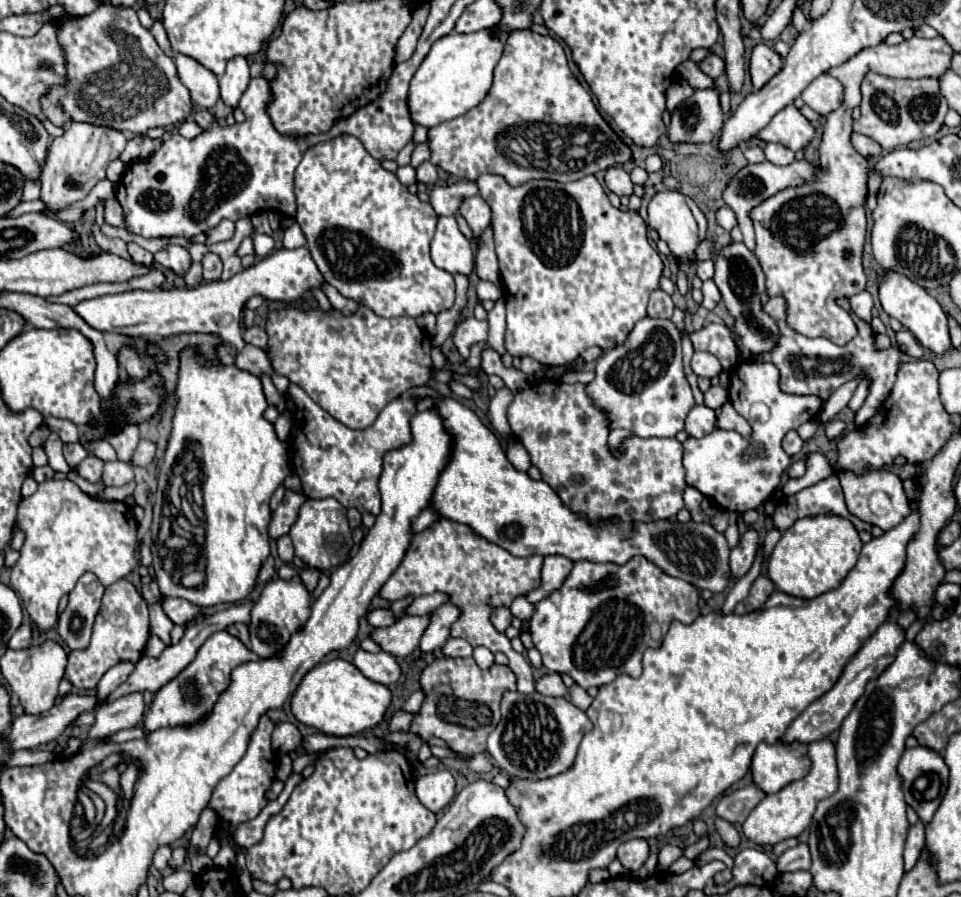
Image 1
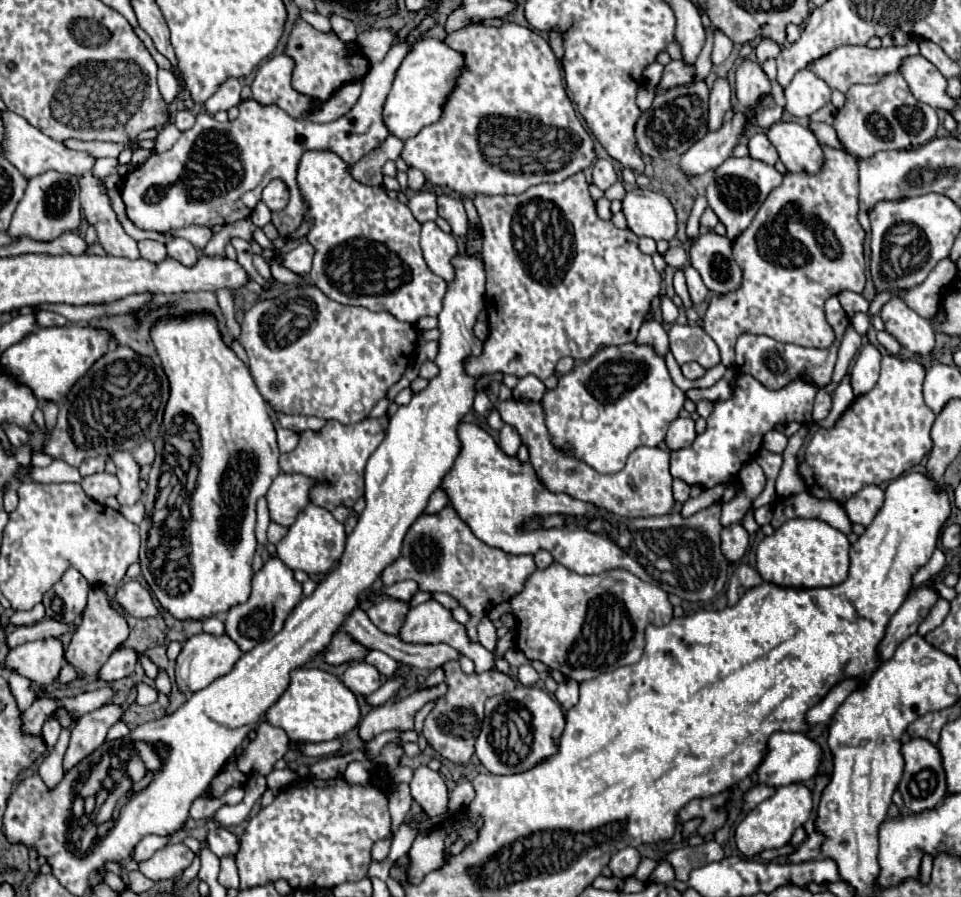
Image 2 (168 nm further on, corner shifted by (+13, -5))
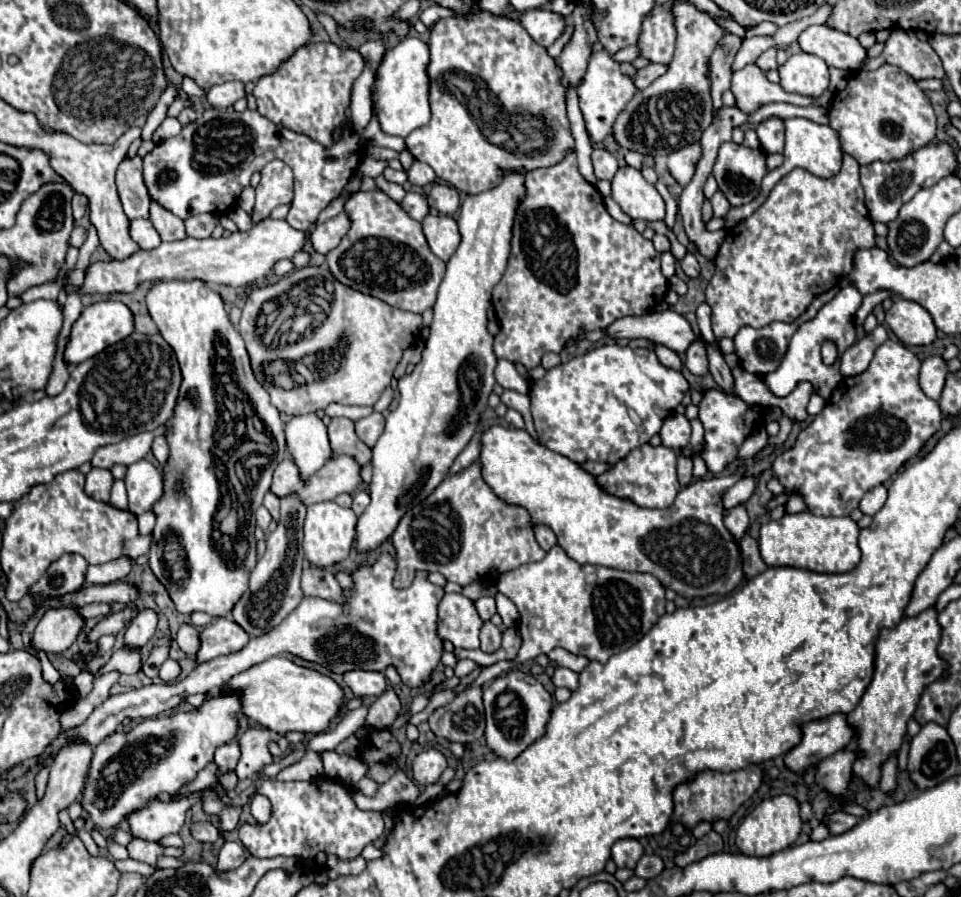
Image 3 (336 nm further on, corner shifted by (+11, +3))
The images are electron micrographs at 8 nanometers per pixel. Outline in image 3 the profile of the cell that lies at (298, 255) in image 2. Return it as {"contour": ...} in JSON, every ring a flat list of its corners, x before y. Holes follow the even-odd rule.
{"contour":[[344,212,320,226,314,226,314,230,310,234,310,242,312,242,314,250,318,254,326,254,328,250,336,248,340,238,348,232,348,226,350,226,350,222,348,222,348,218,344,218]]}

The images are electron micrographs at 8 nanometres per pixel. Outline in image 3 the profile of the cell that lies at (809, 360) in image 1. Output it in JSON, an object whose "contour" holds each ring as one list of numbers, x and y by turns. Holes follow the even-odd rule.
{"contour":[[834,286,834,288,830,288,828,292,824,292,822,296,816,296,814,302,808,306,808,310,806,310,796,322,792,322,792,324,772,322,772,324,768,324,768,326,764,326,764,328,744,326,744,328,736,334,736,338,734,338,736,356,738,356,738,360,740,360,740,366,744,366,744,370,748,370,748,372,752,372,752,374,758,374,758,376,764,376,764,374,774,372,774,370,780,366,780,362,782,362,782,358,784,358,784,354,786,354,786,348,788,348,788,344,790,344,790,338,796,334,796,328,800,328,800,324,804,324,804,322,816,318,818,310,820,310,826,302,830,302,838,292,840,292,840,286]]}

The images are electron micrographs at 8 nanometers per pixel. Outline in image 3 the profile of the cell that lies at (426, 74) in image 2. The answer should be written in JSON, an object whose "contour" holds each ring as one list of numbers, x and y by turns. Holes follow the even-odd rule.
{"contour":[[404,38,396,44,382,60,380,78,376,80,376,114,380,118,380,126,386,134,406,138,412,130,430,122,430,78,428,78,428,64,430,64,430,46,416,38]]}

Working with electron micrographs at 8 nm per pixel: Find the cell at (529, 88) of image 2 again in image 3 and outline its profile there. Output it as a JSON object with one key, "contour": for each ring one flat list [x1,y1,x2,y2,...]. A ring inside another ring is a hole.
{"contour":[[474,12,466,20,458,18,442,18,430,34,430,66,428,66,428,76,430,76,430,108,432,108,432,120,416,128,410,136,406,136,406,148,408,152,418,160,426,162,438,178,454,186,456,190,462,190,466,194,480,194,486,190,492,190,500,184,502,176,506,172,518,172,518,174,528,174,530,170,536,168,550,168,560,164,570,150,574,150,574,138,570,132,570,120,566,116,566,92,562,86,562,68,558,66,558,60,552,58,544,46,536,44,530,34,524,30,520,20,508,18,508,16,494,16,488,12]]}

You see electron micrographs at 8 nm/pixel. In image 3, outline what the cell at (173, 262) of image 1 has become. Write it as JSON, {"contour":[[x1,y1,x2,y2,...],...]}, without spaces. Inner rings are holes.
{"contour":[[142,218,130,222,130,236,144,250,154,250,162,242,160,236,156,234,156,228,152,226,152,222,150,220,142,220]]}

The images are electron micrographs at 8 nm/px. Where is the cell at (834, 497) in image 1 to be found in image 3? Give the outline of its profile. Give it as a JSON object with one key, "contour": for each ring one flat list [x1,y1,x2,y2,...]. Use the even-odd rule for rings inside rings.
{"contour":[[790,494,788,502,786,502,786,514,796,514,796,512,804,512,808,506,804,502,804,498,800,494]]}

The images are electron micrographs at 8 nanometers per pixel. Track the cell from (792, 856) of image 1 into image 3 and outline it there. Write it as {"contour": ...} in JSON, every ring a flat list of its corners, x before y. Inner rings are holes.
{"contour":[[832,812,828,816,824,816,824,826,830,830,830,834,844,834,848,832,852,826,856,826,858,818,844,814,844,812]]}

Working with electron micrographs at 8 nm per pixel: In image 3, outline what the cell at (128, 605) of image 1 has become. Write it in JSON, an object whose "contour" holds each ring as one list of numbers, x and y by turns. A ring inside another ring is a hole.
{"contour":[[124,608,124,610,118,612,118,614,106,616,106,618,102,618,102,620,86,634,86,640,88,640,88,642,96,642,96,640,98,640,100,636,104,636,104,634,116,636,116,634,120,634,120,632,126,628,126,622,132,620,132,618,134,618,134,610,132,610,132,608]]}

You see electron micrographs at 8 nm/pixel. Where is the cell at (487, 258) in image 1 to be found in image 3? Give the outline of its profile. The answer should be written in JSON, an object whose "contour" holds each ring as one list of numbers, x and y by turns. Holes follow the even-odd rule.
{"contour":[[406,192,404,200,402,200,404,210,408,210,408,214,412,218,416,218,418,222,430,212,430,204,428,204,428,196,420,194,420,192]]}

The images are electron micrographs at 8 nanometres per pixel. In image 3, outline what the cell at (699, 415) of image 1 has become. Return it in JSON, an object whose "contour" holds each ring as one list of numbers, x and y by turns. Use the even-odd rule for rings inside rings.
{"contour":[[672,414,660,430,662,446,682,450,690,442,690,420,684,414]]}

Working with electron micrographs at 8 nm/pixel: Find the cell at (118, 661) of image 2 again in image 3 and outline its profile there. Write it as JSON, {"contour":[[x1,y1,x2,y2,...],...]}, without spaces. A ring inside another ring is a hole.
{"contour":[[144,610,144,612,140,612,140,614,132,620,132,624,126,628,124,648,126,648,126,650,138,650,138,648,142,648,142,646,154,636,156,622,158,622,158,616,156,616,154,610]]}

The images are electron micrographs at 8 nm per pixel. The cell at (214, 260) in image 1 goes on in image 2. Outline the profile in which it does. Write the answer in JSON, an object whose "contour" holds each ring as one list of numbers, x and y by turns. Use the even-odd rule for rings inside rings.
{"contour":[[174,238,174,240,170,240,170,242,166,244,166,250,168,250,168,256,170,256,170,258,174,258,174,260,186,264,186,266,192,266,192,264,196,262,196,258,198,258,196,248,194,248,188,240,184,240,184,238]]}

